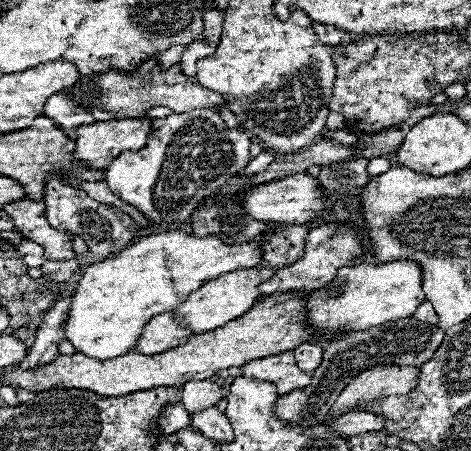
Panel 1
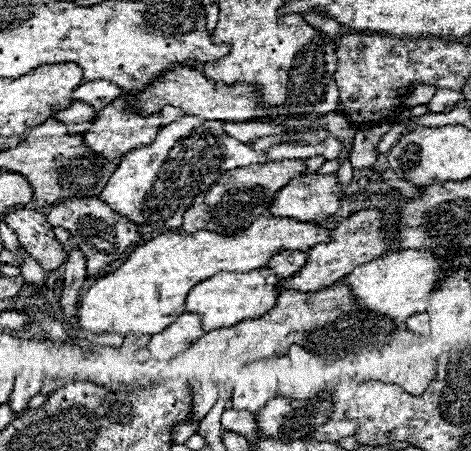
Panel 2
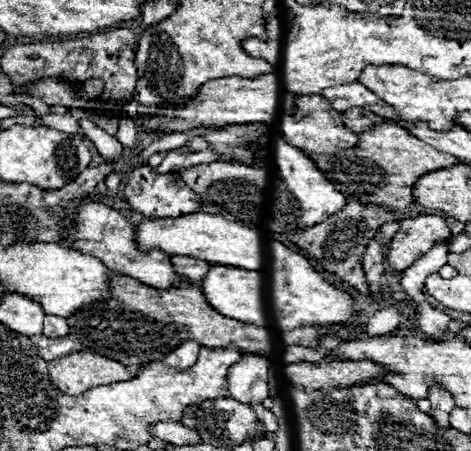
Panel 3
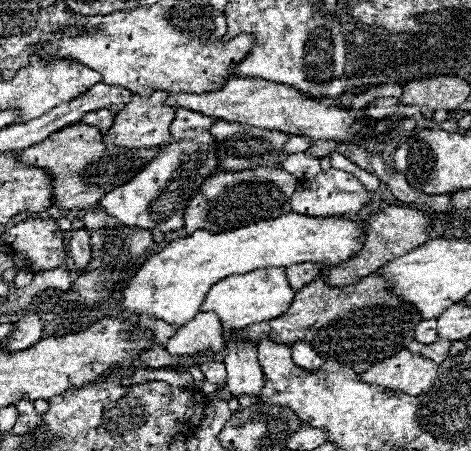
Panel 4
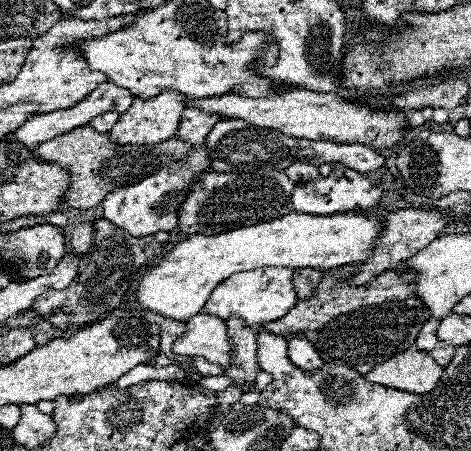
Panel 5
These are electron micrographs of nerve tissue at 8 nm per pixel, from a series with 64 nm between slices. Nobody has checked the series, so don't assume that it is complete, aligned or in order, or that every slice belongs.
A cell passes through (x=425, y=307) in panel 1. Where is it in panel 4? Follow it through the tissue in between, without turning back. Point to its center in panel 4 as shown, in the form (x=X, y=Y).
(x=426, y=332)

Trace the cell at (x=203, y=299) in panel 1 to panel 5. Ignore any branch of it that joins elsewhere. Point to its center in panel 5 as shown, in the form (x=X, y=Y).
(x=260, y=297)

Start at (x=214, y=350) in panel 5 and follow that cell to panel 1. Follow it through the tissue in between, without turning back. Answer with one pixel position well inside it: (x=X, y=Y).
(x=163, y=334)

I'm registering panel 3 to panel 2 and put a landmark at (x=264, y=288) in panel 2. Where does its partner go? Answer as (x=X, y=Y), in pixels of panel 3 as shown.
(x=224, y=286)

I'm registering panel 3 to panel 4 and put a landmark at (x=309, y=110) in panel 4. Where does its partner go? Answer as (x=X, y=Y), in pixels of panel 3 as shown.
(x=171, y=109)

